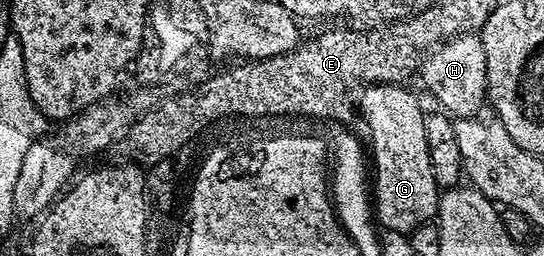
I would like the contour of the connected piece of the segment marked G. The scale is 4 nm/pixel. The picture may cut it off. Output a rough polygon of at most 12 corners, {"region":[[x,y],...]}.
{"region":[[401,83],[360,90],[375,217],[408,235],[437,216],[426,110]]}

